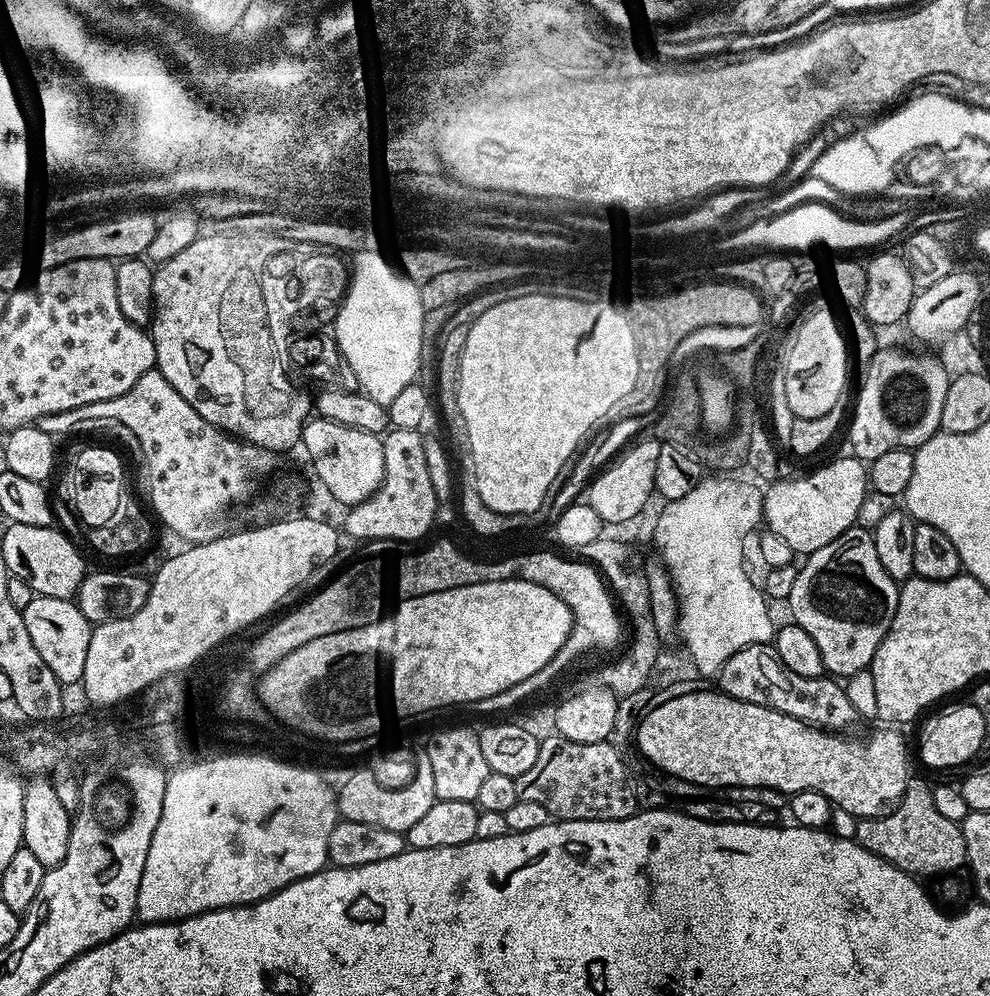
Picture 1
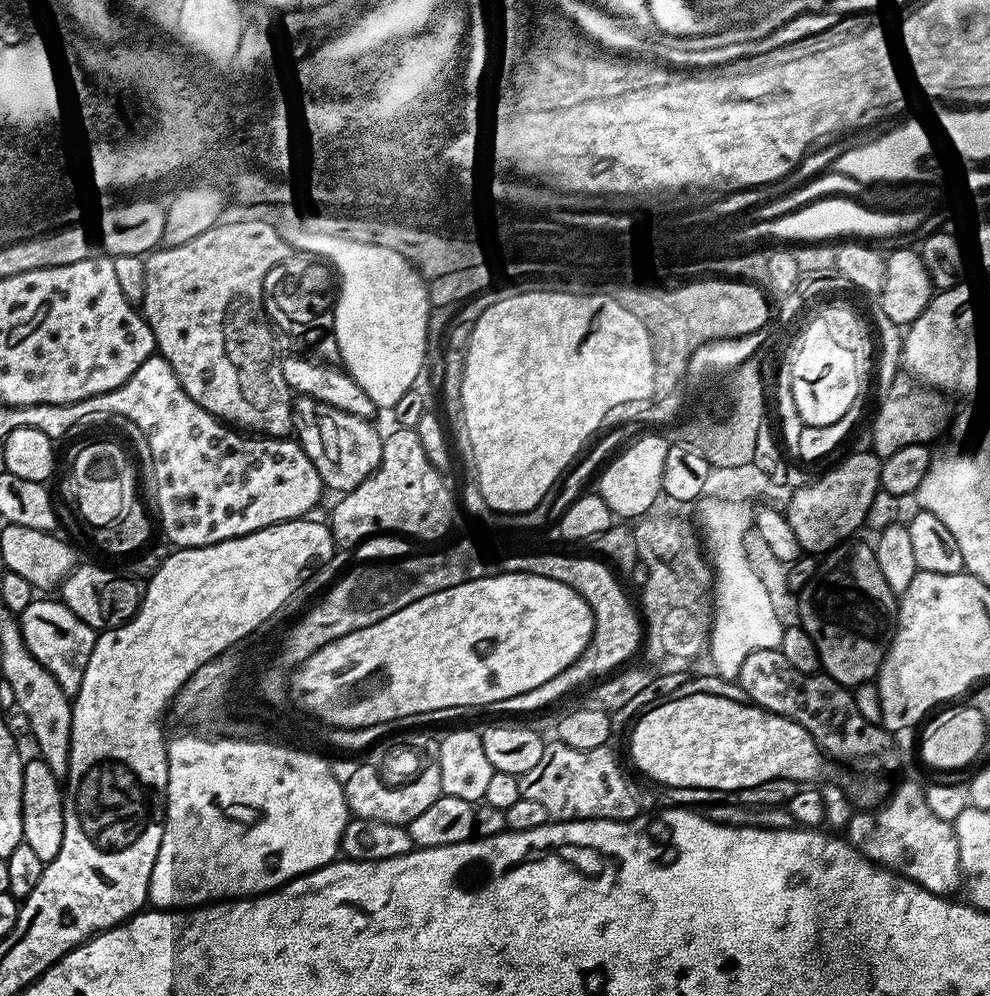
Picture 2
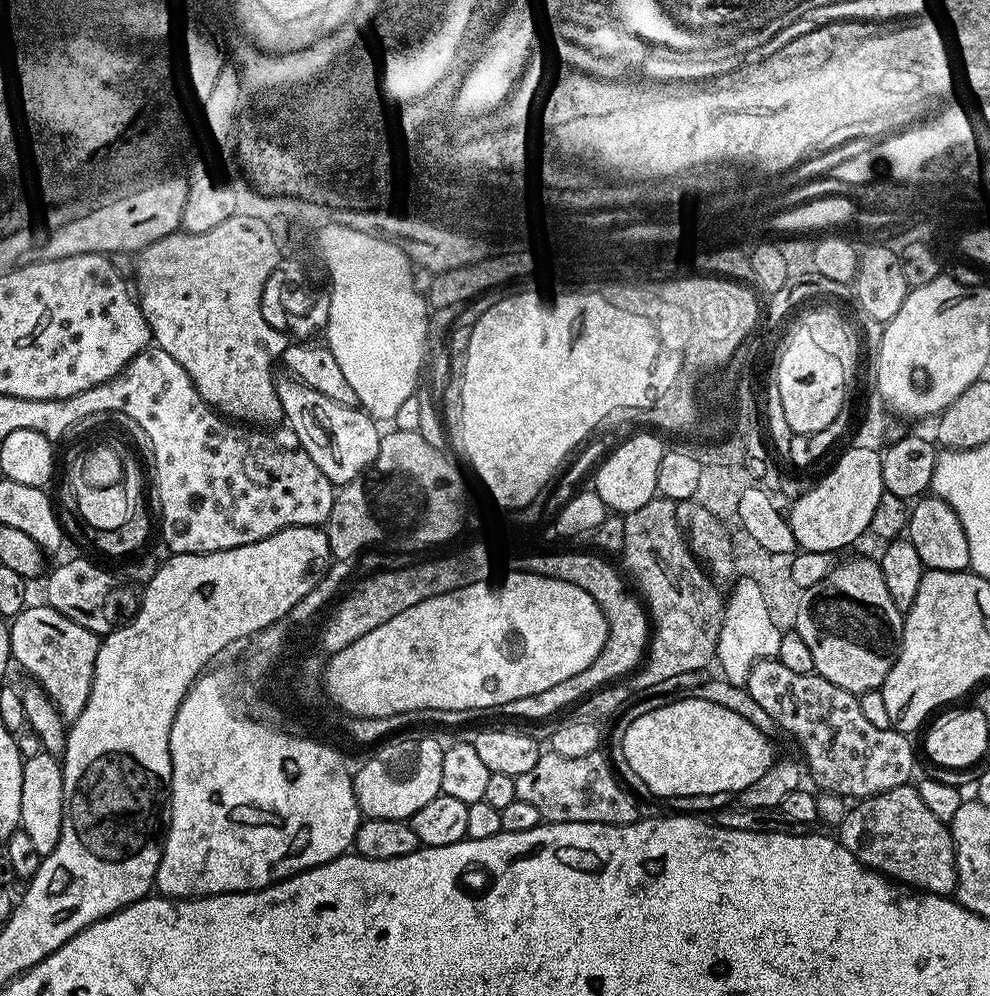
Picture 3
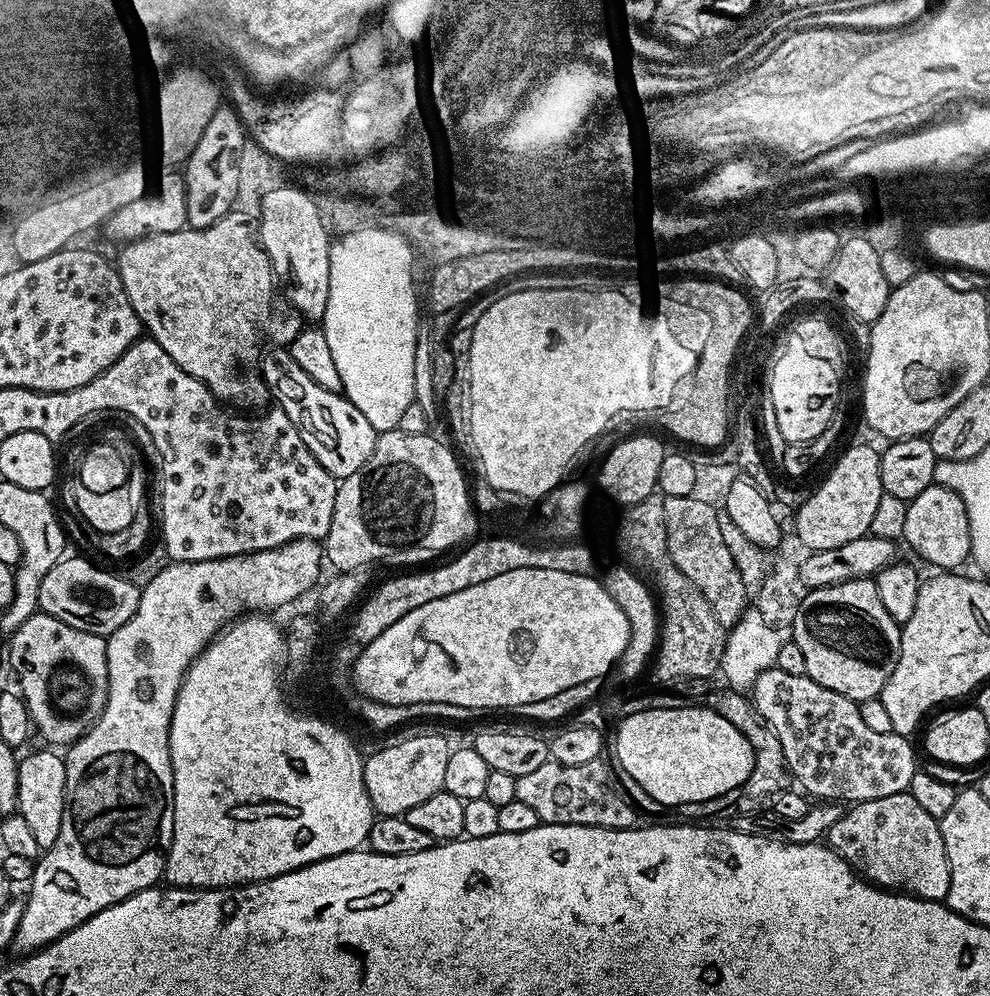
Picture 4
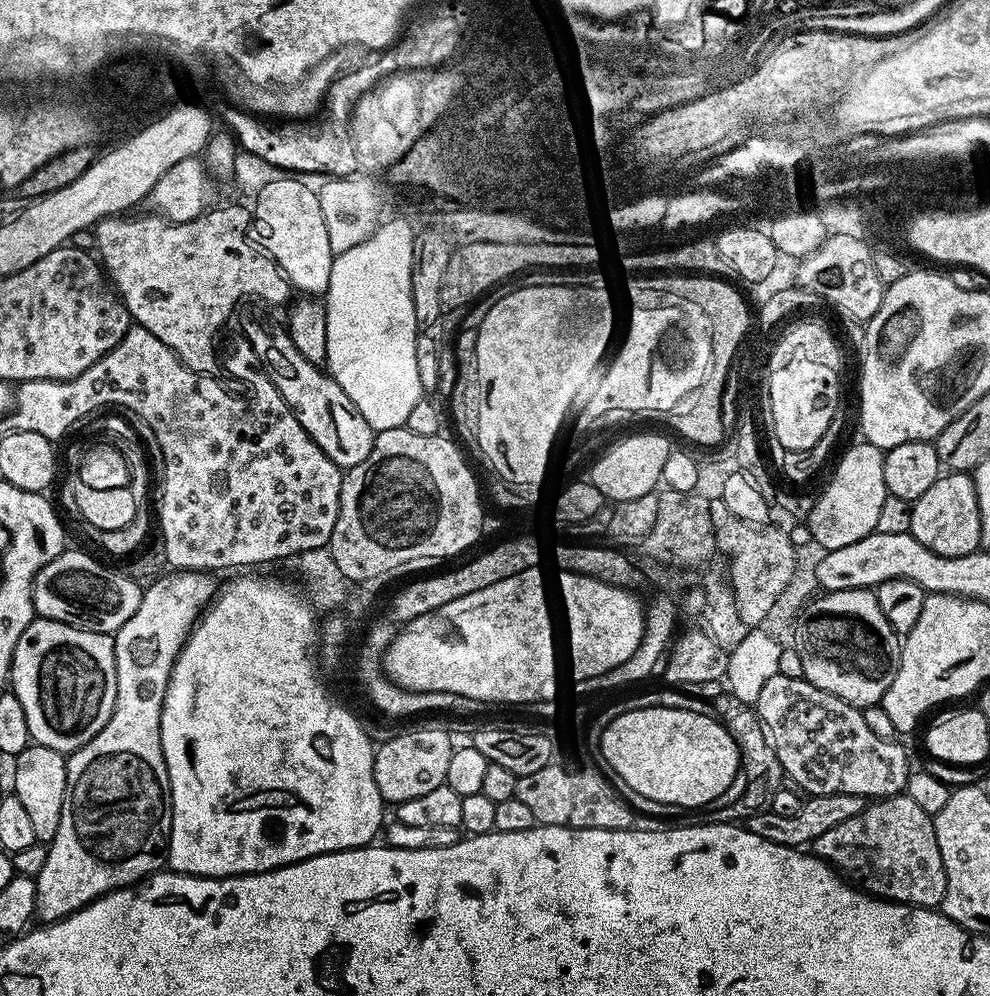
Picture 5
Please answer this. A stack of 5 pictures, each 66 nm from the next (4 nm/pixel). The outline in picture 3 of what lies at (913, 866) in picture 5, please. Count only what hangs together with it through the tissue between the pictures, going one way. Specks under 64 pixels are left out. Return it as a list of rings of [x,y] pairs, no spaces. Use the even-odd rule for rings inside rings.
[[[909,782],[902,786],[894,786],[894,790],[886,790],[877,796],[865,796],[857,799],[856,804],[844,816],[844,821],[840,824],[840,832],[838,831],[838,839],[841,844],[846,846],[846,850],[850,850],[850,854],[854,854],[854,858],[858,858],[867,868],[871,868],[873,872],[881,873],[893,881],[899,882],[904,886],[911,886],[913,889],[922,892],[931,892],[933,896],[947,896],[951,897],[956,890],[956,843],[952,840],[952,834],[947,823],[939,820],[933,811],[923,802],[922,795],[915,783]]]

